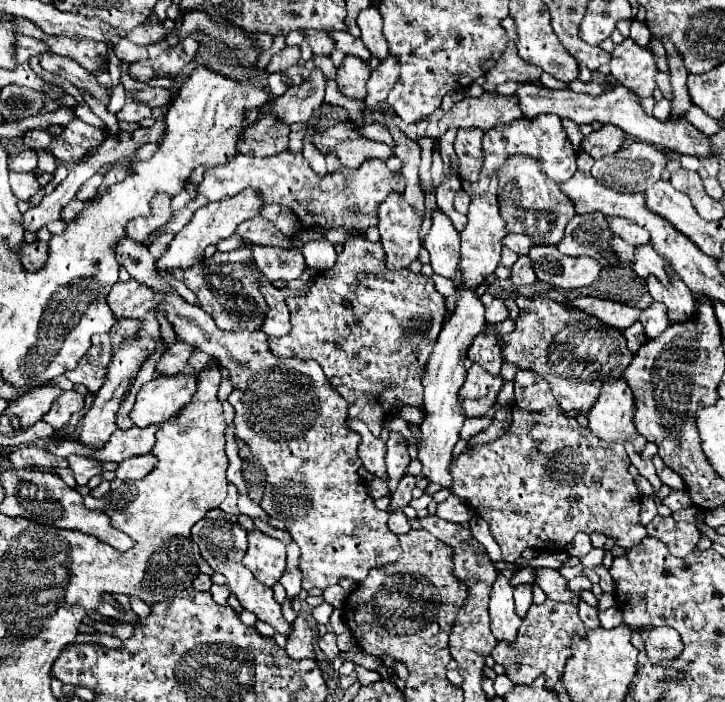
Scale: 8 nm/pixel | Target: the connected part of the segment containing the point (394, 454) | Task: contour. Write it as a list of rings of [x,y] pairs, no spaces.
[[[390,434],[390,440],[388,440],[388,452],[386,452],[386,472],[388,472],[388,488],[390,488],[390,494],[396,492],[402,476],[406,474],[408,470],[408,464],[410,464],[410,456],[408,456],[408,450],[404,444],[400,444],[398,440],[402,440],[400,434]]]

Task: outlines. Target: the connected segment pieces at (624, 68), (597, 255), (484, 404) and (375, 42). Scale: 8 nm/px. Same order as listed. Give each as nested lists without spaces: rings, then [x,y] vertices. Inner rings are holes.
[[[626,38],[622,44],[618,44],[612,52],[610,72],[616,78],[618,84],[634,90],[640,96],[640,104],[644,110],[654,110],[654,90],[656,86],[656,74],[660,74],[656,66],[656,54],[636,44],[632,38]]]
[[[576,214],[568,224],[558,250],[568,256],[592,256],[602,268],[610,268],[610,262],[602,258],[602,250],[610,248],[614,232],[608,228],[604,214]]]
[[[472,364],[468,374],[466,374],[466,382],[460,390],[460,398],[462,398],[462,406],[466,410],[466,416],[484,416],[490,408],[490,404],[494,404],[500,388],[504,384],[502,376],[492,376],[486,370],[482,370],[482,366]]]
[[[370,6],[366,10],[360,12],[358,16],[358,26],[362,30],[362,42],[366,44],[366,48],[372,52],[372,56],[376,56],[378,60],[388,56],[388,46],[386,46],[386,38],[382,34],[382,16],[380,12]]]

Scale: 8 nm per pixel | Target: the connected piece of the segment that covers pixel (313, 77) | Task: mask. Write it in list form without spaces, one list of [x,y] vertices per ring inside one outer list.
[[[314,68],[310,72],[310,78],[304,80],[300,86],[288,88],[282,96],[278,96],[270,106],[264,106],[260,110],[252,110],[248,114],[248,124],[256,122],[256,118],[262,112],[272,112],[276,114],[284,124],[300,122],[308,124],[312,114],[322,106],[324,100],[324,88],[326,88],[326,78],[320,68]]]

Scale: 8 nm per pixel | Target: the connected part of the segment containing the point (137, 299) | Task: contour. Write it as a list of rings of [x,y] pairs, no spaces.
[[[130,278],[128,282],[116,282],[106,300],[110,302],[116,320],[142,318],[146,310],[158,308],[158,302],[162,302],[162,294],[154,294],[150,286],[142,286],[142,282],[134,282],[134,278]]]

